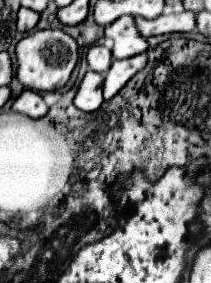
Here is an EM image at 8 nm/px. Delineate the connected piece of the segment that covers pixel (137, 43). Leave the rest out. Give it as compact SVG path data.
M120 17L112 25L104 27L104 37L112 39L112 57L126 59L148 49L146 39L138 33L132 17Z

